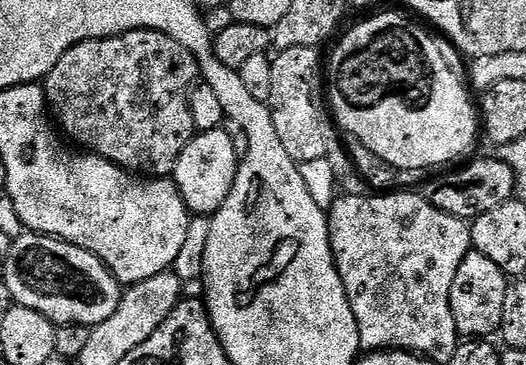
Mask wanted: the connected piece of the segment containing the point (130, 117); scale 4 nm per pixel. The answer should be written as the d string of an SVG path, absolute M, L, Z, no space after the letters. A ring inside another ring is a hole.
M140 28L137 32L124 32L120 36L107 36L101 40L87 40L81 44L76 44L70 50L66 50L66 54L62 54L62 58L58 58L54 70L50 70L50 74L44 77L42 81L44 99L59 131L73 145L81 144L81 146L76 146L101 156L103 160L109 160L111 164L116 164L125 172L139 174L144 178L168 178L175 173L176 163L182 150L192 141L192 137L197 131L188 109L189 91L198 80L196 79L196 60L197 57L193 53L187 52L178 42L174 42L174 38L161 32L154 32L151 28Z

